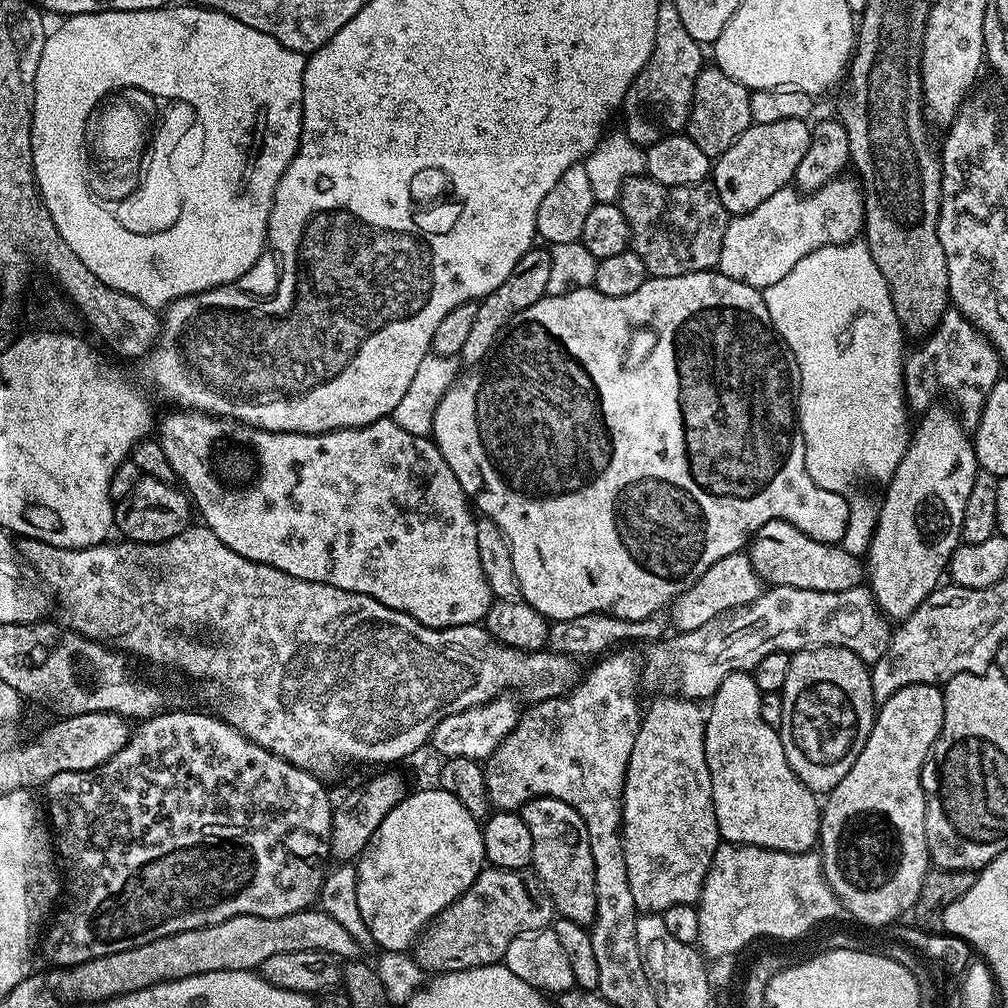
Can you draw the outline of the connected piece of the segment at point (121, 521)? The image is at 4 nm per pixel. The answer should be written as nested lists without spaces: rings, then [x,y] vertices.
[[[141,475],[134,490],[130,490],[126,498],[115,501],[115,531],[120,531],[125,541],[137,544],[160,544],[182,534],[182,530],[190,527],[191,520],[188,519],[194,516],[194,508],[189,497],[179,487],[175,487],[175,483],[167,480],[155,480],[153,476]]]

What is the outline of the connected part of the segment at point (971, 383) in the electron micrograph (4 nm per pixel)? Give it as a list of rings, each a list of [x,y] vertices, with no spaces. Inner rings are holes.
[[[961,312],[942,314],[935,328],[919,341],[916,349],[904,358],[904,398],[918,413],[924,414],[937,403],[939,396],[949,396],[956,405],[960,423],[975,430],[982,418],[982,406],[990,390],[1002,379],[1002,361],[990,341]]]

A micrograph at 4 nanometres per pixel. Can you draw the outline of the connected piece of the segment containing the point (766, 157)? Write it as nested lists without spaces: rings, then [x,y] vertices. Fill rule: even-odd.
[[[783,120],[751,124],[740,135],[738,142],[730,146],[721,156],[715,157],[710,172],[710,183],[715,188],[722,206],[732,216],[741,216],[762,206],[770,194],[789,187],[795,181],[798,165],[802,163],[806,150],[810,147],[812,130],[808,120]]]

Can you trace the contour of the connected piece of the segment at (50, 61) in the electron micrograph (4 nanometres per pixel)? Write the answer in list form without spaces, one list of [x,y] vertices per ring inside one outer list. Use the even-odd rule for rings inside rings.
[[[169,6],[158,10],[110,10],[109,12],[86,16],[69,16],[61,19],[59,23],[60,25],[56,29],[51,29],[48,32],[48,41],[46,46],[42,46],[42,58],[38,61],[38,78],[34,78],[32,149],[34,150],[36,188],[40,192],[40,197],[44,199],[46,210],[50,210],[50,218],[54,218],[54,226],[58,226],[58,234],[62,234],[62,242],[66,242],[66,246],[70,246],[70,250],[74,250],[74,254],[82,262],[82,266],[86,266],[86,270],[90,270],[90,274],[94,274],[106,286],[110,286],[122,294],[130,294],[130,298],[138,298],[138,302],[157,310],[167,308],[168,305],[183,296],[193,296],[223,284],[235,284],[237,280],[240,280],[256,265],[262,254],[264,243],[268,241],[268,219],[274,202],[274,190],[286,170],[286,166],[290,166],[290,162],[300,145],[300,135],[304,125],[304,87],[302,86],[302,78],[304,77],[306,63],[305,53],[295,52],[286,46],[282,46],[282,42],[278,42],[270,34],[262,34],[262,30],[254,30],[254,26],[246,26],[246,22],[238,22],[238,18],[214,14],[211,8],[198,8],[195,6],[189,6],[189,8]],[[132,87],[141,88],[142,91],[149,92],[152,96],[160,96],[161,101],[181,100],[182,102],[188,102],[188,108],[192,112],[198,112],[198,128],[194,124],[194,130],[188,130],[188,134],[184,134],[182,138],[178,134],[180,130],[168,132],[166,142],[160,142],[160,146],[155,146],[156,150],[146,150],[146,154],[154,154],[154,164],[152,164],[154,168],[152,168],[150,176],[146,178],[146,184],[140,184],[142,190],[135,188],[132,193],[126,196],[126,202],[123,202],[123,204],[126,204],[126,210],[128,210],[126,214],[134,214],[134,220],[138,220],[138,222],[134,222],[134,224],[138,224],[136,228],[126,230],[122,226],[122,222],[118,222],[109,209],[107,212],[104,209],[107,207],[99,199],[96,199],[91,191],[80,192],[79,172],[80,155],[85,155],[86,152],[88,122],[91,120],[93,112],[101,107],[105,98],[116,94],[111,94],[111,92],[116,92],[119,88]],[[208,136],[218,137],[218,139],[212,140],[212,144],[220,144],[220,138],[228,136],[228,140],[232,140],[232,144],[236,144],[236,148],[232,148],[232,156],[236,156],[236,160],[232,160],[232,164],[228,164],[228,160],[220,160],[220,156],[224,156],[224,152],[212,152],[212,148],[208,148]],[[232,172],[236,172],[236,176],[244,176],[244,180],[240,180],[240,184],[244,184],[244,188],[236,188],[236,196],[224,196],[224,200],[216,200],[216,204],[220,204],[220,208],[212,208],[212,196],[216,196],[216,192],[220,192],[220,180],[232,180],[232,184],[236,184],[236,176],[232,176]],[[182,190],[188,190],[188,217],[186,218],[188,224],[188,252],[178,254],[178,260],[168,260],[168,264],[162,262],[162,260],[144,260],[144,234],[158,234],[158,218],[160,218],[160,224],[164,224],[162,216],[166,216],[166,214],[176,216],[178,214]],[[132,234],[136,234],[136,256],[134,256],[134,260],[132,260]]]

